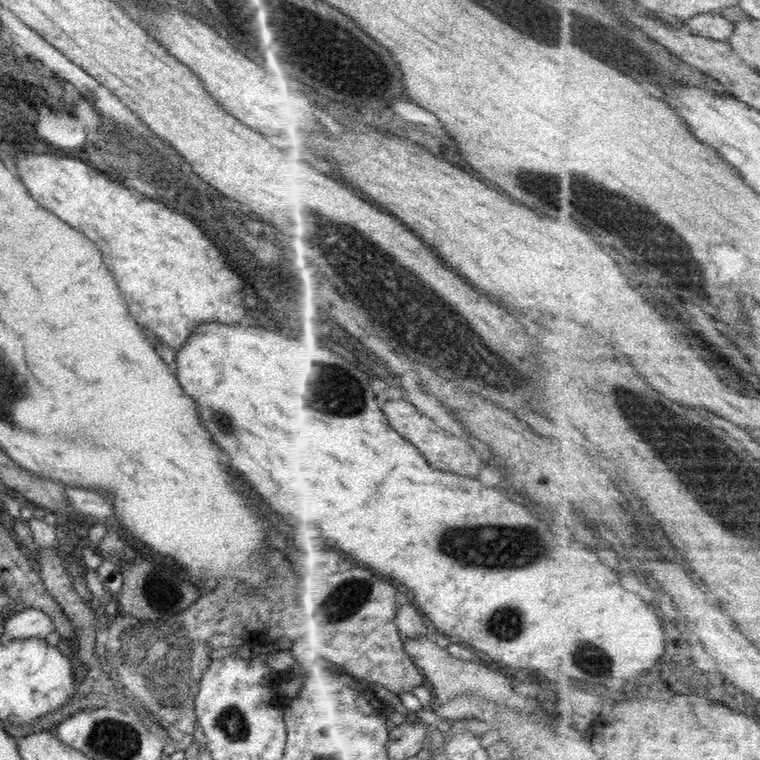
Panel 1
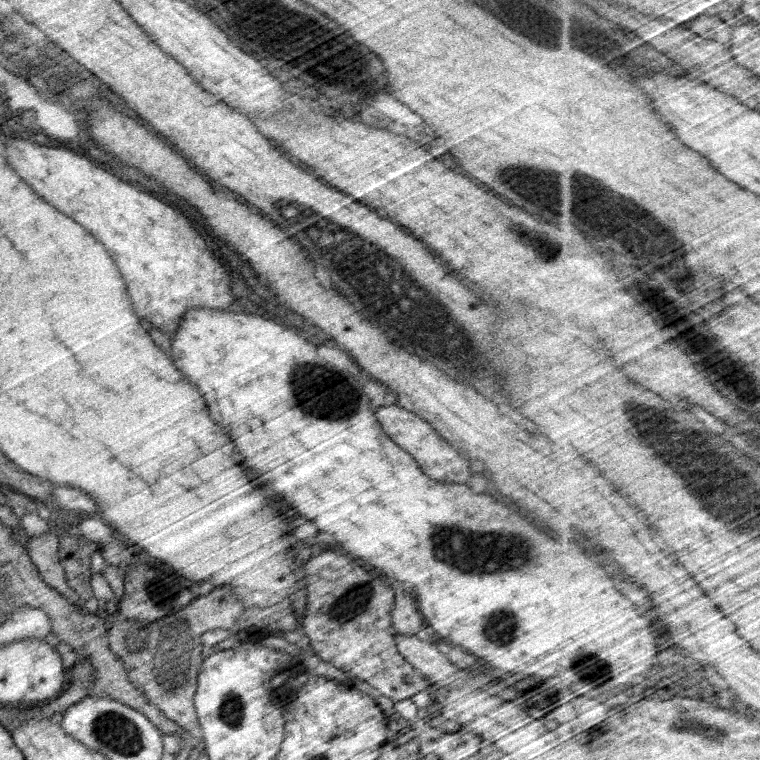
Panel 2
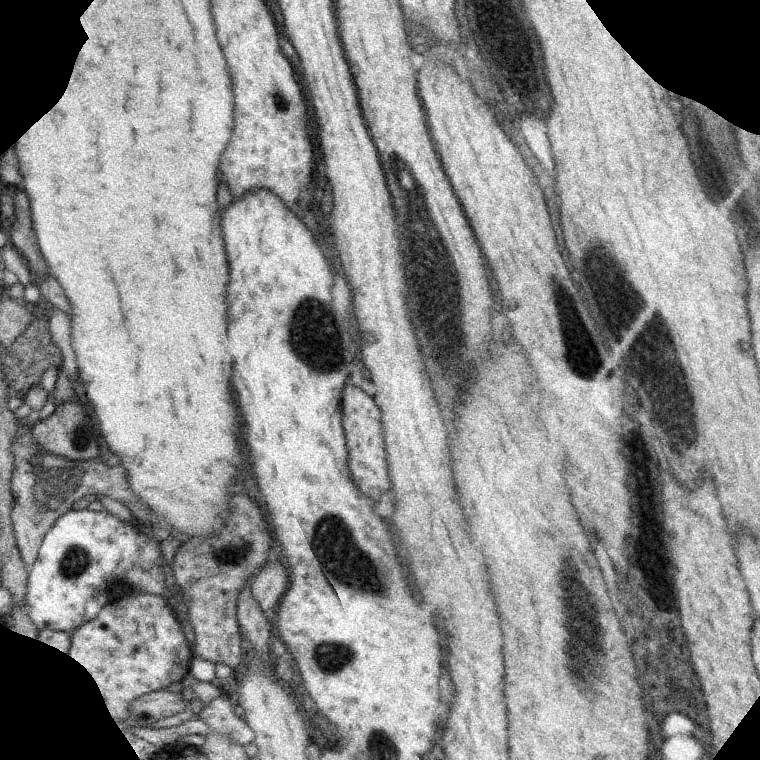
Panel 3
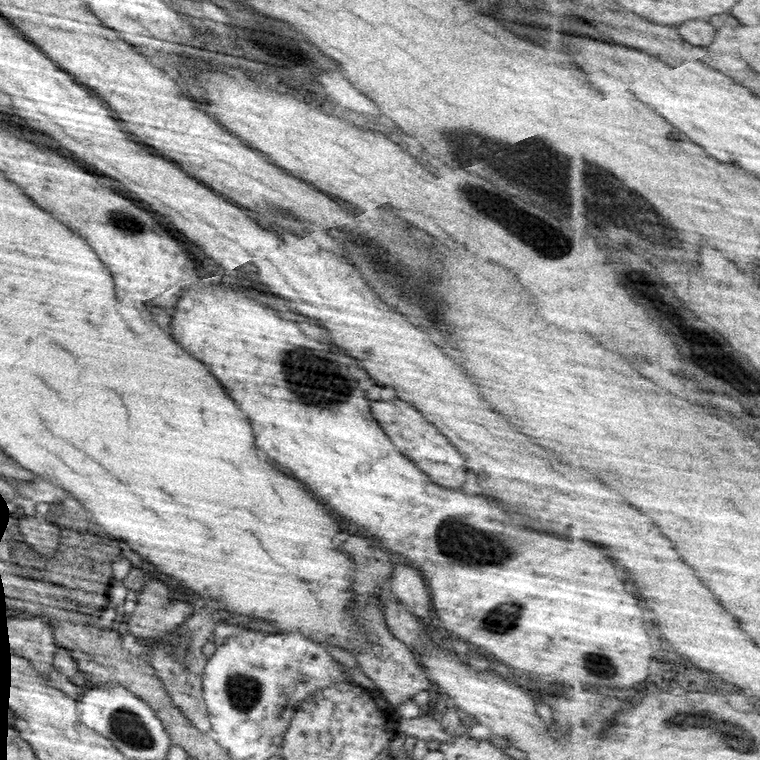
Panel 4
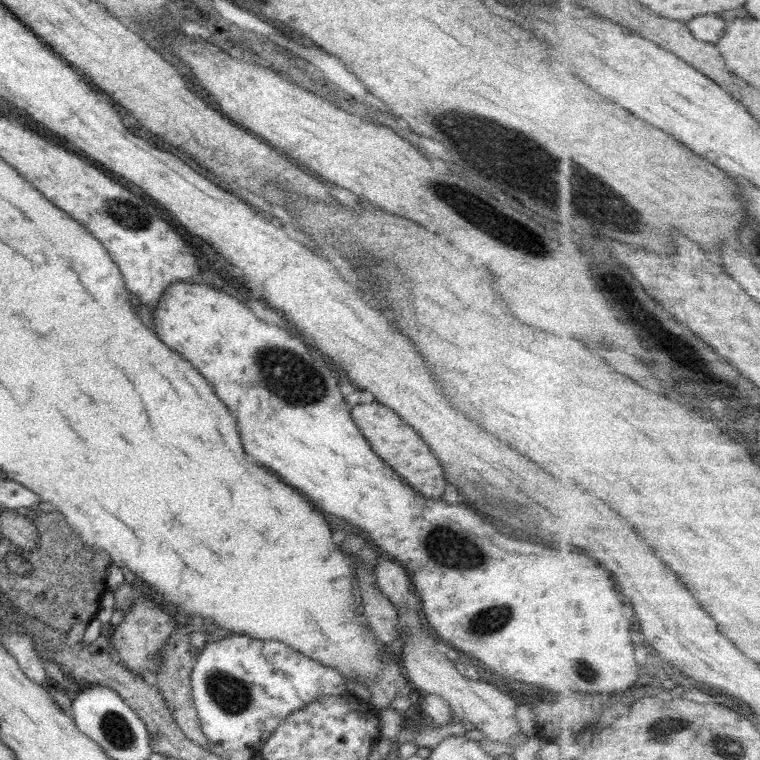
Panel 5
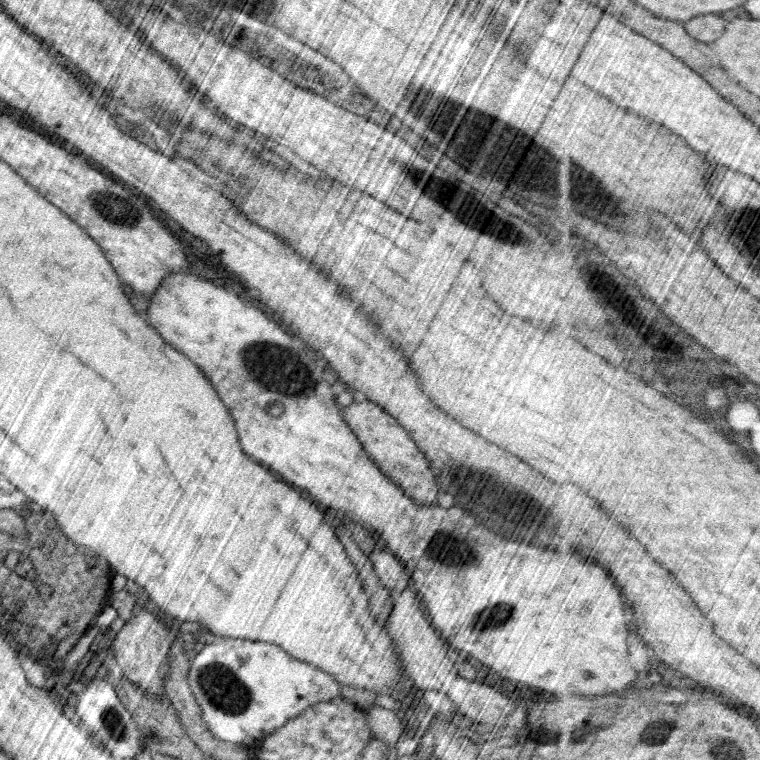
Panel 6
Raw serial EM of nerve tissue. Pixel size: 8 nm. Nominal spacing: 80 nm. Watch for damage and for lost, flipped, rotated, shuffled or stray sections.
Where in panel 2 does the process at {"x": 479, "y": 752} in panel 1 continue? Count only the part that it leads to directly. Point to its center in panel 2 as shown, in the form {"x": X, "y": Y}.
{"x": 460, "y": 750}

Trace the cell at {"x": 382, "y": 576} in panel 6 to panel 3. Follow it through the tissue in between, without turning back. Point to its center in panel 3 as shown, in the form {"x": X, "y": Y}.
{"x": 269, "y": 582}

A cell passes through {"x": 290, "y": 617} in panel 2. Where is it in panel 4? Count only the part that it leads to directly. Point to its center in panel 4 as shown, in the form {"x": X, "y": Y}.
{"x": 178, "y": 659}

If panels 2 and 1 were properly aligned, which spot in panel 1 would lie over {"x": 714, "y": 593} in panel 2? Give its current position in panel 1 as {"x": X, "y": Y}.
{"x": 713, "y": 588}

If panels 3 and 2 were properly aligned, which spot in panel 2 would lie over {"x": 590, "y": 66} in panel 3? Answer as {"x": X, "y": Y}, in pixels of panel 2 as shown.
{"x": 373, "y": 9}

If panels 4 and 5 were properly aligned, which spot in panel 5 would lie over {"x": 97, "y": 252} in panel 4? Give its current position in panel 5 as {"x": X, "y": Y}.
{"x": 109, "y": 247}

